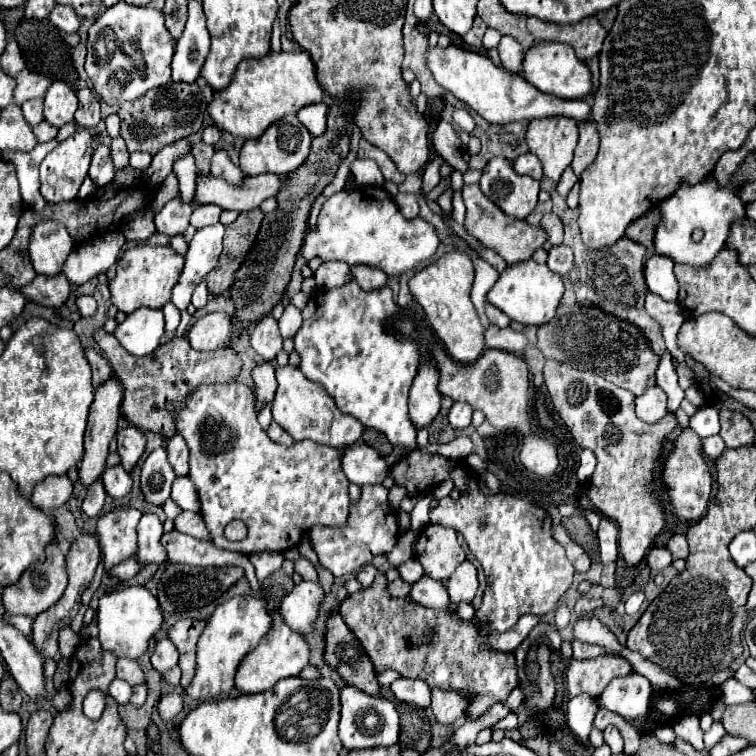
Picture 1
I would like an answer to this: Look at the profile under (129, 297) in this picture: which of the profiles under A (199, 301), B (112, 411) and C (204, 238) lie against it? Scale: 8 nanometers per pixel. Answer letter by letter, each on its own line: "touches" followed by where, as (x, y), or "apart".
A: apart
B: apart
C: touches (178, 278)

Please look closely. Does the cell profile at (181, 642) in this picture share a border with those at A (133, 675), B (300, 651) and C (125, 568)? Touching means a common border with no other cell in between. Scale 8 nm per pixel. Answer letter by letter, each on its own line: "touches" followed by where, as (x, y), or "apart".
A: apart
B: apart
C: apart

